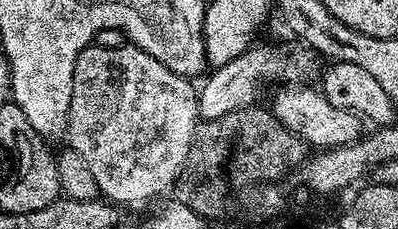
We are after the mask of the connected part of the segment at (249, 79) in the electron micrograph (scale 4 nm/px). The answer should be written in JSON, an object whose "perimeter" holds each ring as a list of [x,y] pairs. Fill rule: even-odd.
{"perimeter":[[[258,44],[251,45],[250,49],[240,56],[234,57],[228,64],[215,67],[210,73],[212,74],[208,80],[198,90],[198,114],[202,120],[219,118],[228,112],[253,105],[262,80],[272,82],[287,78],[285,81],[290,84],[299,81],[288,51],[277,50],[274,46],[258,46]]]}

